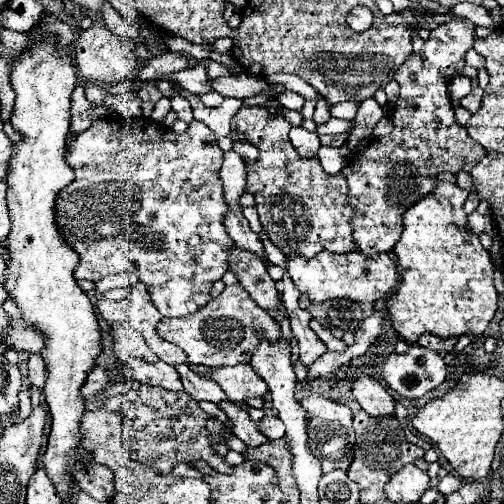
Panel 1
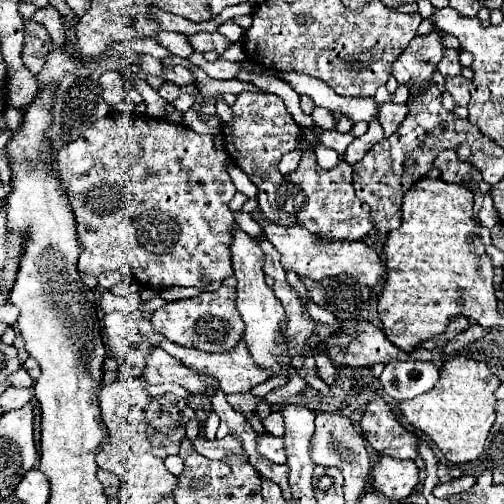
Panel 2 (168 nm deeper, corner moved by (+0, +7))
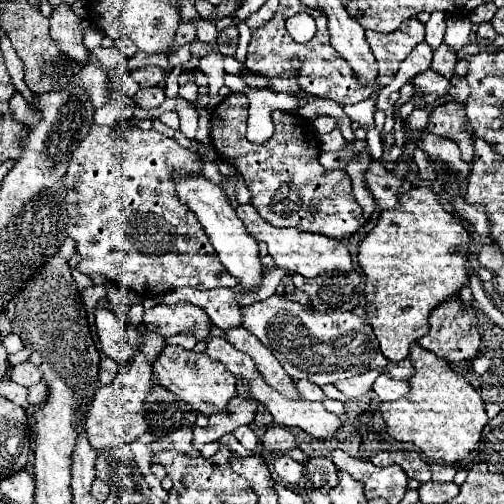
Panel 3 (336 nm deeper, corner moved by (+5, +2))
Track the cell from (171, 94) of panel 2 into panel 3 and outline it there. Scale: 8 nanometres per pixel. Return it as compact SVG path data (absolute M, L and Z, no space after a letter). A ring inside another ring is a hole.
M153 86L153 88L141 88L137 94L135 94L135 104L149 110L149 108L157 108L163 104L165 100L165 92L161 86Z

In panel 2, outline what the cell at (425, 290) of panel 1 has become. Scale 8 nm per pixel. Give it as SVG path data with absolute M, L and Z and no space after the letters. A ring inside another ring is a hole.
M424 177L404 195L402 225L390 231L384 243L386 283L378 299L386 337L404 351L444 333L450 317L464 315L482 327L500 323L492 285L494 267L472 219L472 197L464 183L446 183L440 177Z

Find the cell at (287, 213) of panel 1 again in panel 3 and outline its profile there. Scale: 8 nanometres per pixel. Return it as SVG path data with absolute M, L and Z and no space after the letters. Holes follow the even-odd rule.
M231 92L225 100L221 100L211 112L211 140L217 156L225 162L231 162L237 168L237 172L243 176L247 188L253 194L251 204L257 208L257 212L273 226L295 226L303 232L325 234L337 240L345 240L351 234L355 234L365 224L365 220L363 220L363 210L353 196L351 178L347 176L345 170L327 170L319 164L319 154L321 154L319 140L315 132L309 132L313 130L313 122L293 112L277 110L273 112L275 134L265 144L253 144L245 138L247 108L249 108L249 100L241 92Z

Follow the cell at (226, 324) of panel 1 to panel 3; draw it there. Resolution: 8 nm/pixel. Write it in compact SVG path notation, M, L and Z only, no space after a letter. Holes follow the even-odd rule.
M179 302L177 306L157 304L143 314L143 324L147 330L157 332L165 338L179 332L193 332L199 340L209 336L209 316L203 308L197 308L189 302Z

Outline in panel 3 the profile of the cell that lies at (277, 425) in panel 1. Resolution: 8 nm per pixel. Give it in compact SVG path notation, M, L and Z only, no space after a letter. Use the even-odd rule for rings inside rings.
M269 426L269 428L265 430L263 444L265 444L269 450L289 450L289 448L295 448L295 446L297 446L293 432L289 432L289 430L283 428L283 426Z

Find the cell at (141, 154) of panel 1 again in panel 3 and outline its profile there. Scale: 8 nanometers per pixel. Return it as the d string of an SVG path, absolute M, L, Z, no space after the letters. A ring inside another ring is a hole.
M91 126L89 134L75 150L63 180L67 188L67 212L71 216L67 234L77 242L77 254L81 254L81 262L77 264L79 272L99 272L107 280L129 288L143 298L167 294L183 286L197 290L235 288L239 280L233 278L219 262L219 256L215 254L203 226L199 226L195 214L175 196L175 168L181 172L199 172L199 156L155 130L145 132L139 128L127 128L119 134L119 138L111 136L113 130L115 128L109 126Z

